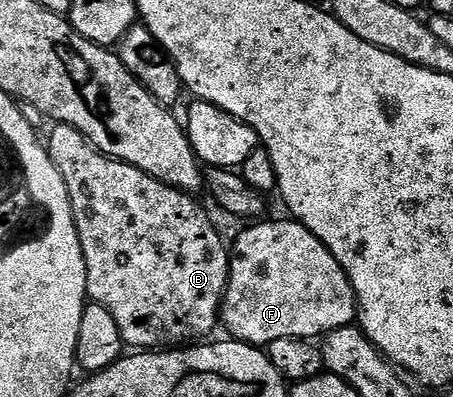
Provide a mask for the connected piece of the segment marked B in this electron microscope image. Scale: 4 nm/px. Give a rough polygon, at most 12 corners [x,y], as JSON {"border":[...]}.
{"border":[[57,123],[88,300],[126,346],[219,325],[230,254],[190,194]]}

